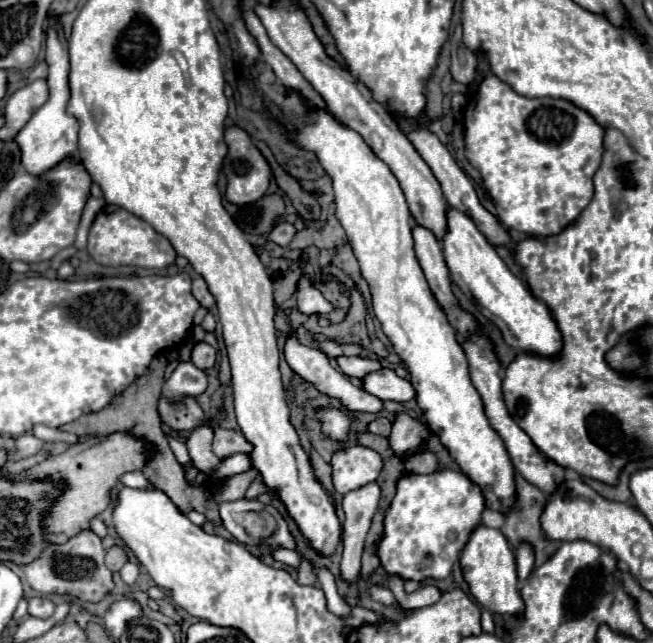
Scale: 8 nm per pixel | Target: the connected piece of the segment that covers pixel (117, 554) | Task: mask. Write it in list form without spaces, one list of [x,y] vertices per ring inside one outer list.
[[[111,546],[111,548],[107,550],[105,564],[107,564],[107,568],[109,568],[111,572],[119,572],[121,566],[123,566],[125,562],[127,562],[127,554],[125,554],[125,550],[121,550],[119,546]]]

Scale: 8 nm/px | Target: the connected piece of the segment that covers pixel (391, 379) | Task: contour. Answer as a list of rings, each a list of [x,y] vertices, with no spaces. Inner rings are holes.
[[[383,368],[379,372],[373,372],[371,376],[363,378],[365,390],[377,396],[379,400],[393,400],[393,402],[407,402],[415,398],[415,388],[409,380],[399,378],[393,370]]]

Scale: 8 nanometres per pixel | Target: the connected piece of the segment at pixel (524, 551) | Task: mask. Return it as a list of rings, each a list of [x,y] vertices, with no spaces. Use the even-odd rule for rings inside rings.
[[[521,542],[517,548],[515,548],[515,554],[517,554],[517,574],[519,574],[519,580],[525,580],[531,570],[533,570],[533,564],[535,564],[535,550],[529,542]]]

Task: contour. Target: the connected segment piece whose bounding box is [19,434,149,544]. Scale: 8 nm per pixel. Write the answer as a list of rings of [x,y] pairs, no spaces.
[[[91,436],[83,440],[83,444],[69,446],[65,452],[51,456],[29,470],[23,470],[19,474],[23,480],[51,480],[65,484],[61,494],[51,502],[47,514],[41,518],[41,528],[45,532],[47,542],[51,540],[53,544],[63,544],[81,528],[89,528],[89,520],[111,504],[111,488],[117,484],[119,476],[129,470],[141,470],[147,456],[149,446],[135,436]]]

